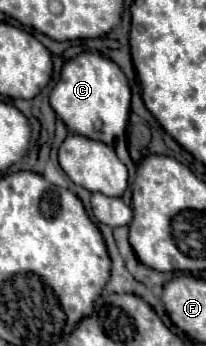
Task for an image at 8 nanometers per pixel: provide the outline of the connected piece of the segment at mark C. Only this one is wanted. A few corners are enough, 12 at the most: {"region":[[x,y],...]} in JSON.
{"region":[[108,57],[64,63],[50,105],[72,133],[116,147],[130,87]]}

